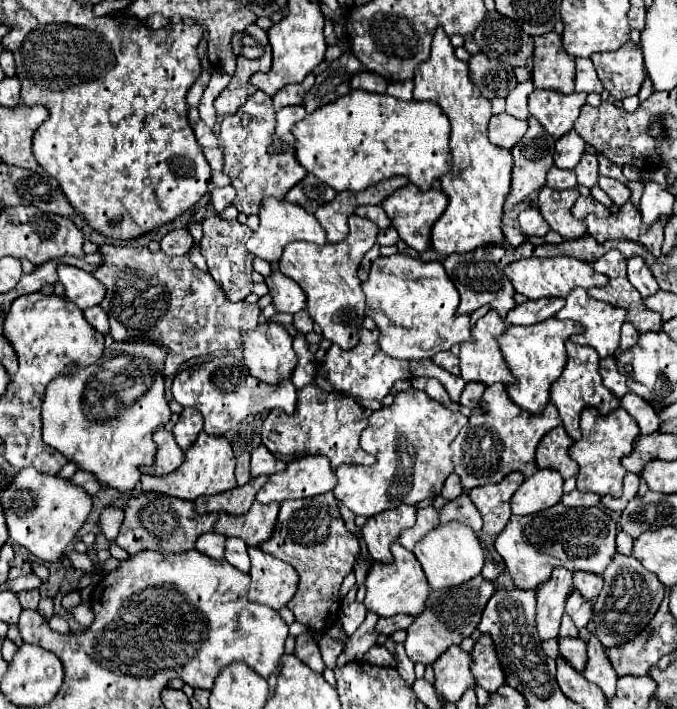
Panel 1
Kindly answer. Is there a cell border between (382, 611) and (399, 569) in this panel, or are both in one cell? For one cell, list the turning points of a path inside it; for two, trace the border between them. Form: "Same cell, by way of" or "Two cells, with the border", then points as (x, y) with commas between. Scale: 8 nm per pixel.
Same cell, by way of (383, 603)

